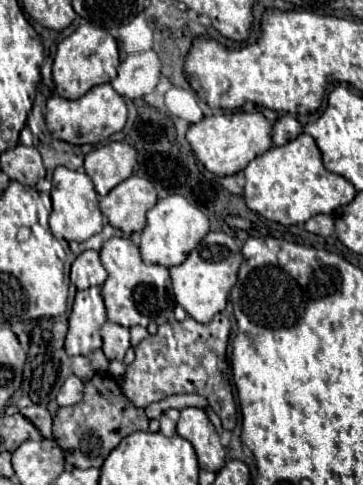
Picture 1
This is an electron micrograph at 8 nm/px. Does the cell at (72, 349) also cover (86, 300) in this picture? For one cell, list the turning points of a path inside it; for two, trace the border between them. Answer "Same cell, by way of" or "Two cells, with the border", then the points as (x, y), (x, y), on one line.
Same cell, by way of (72, 342), (81, 325)

